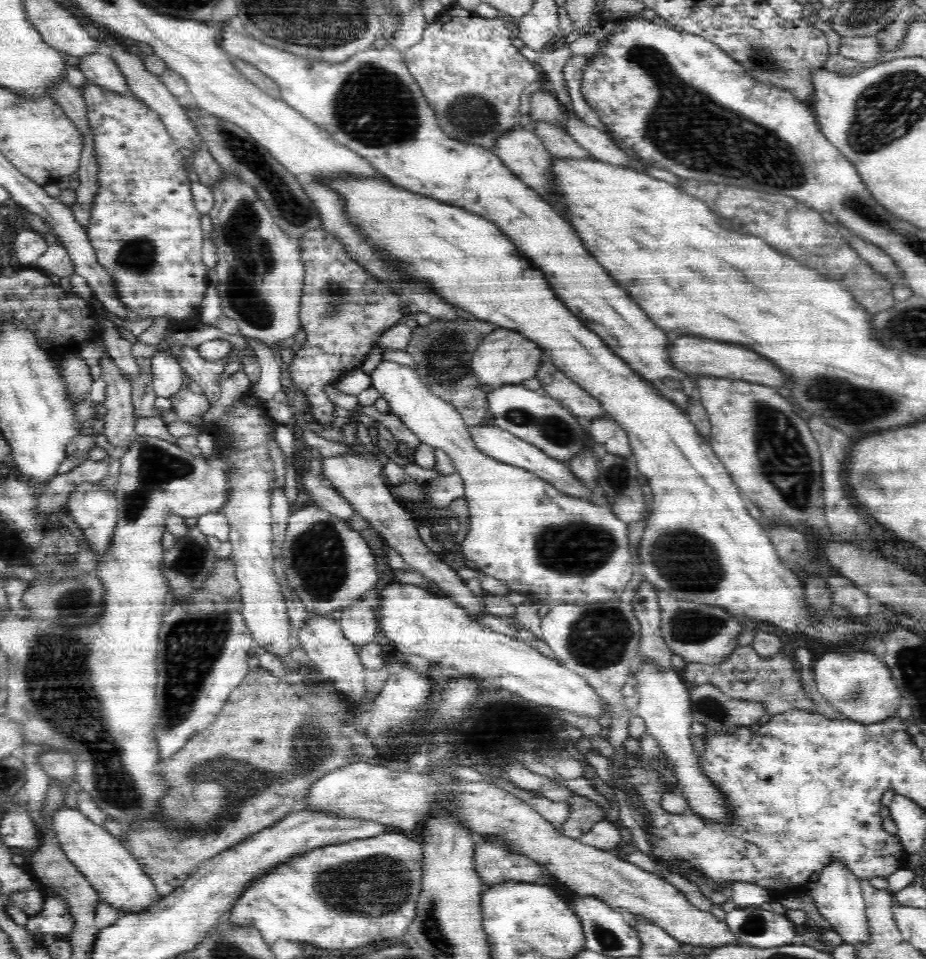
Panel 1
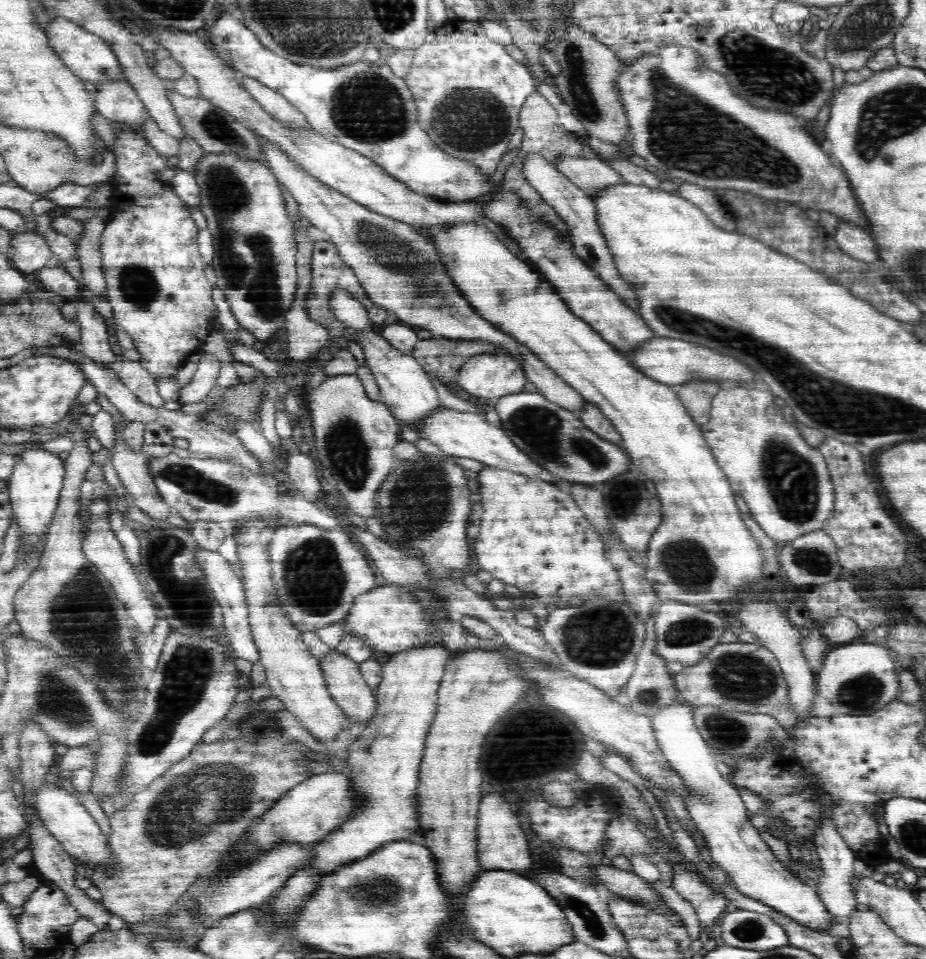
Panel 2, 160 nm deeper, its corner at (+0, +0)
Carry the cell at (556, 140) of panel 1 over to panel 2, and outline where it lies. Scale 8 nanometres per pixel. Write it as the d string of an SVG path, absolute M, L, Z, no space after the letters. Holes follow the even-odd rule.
M558 156L556 167L589 197L596 198L602 188L622 184L626 180L602 158L570 158Z

